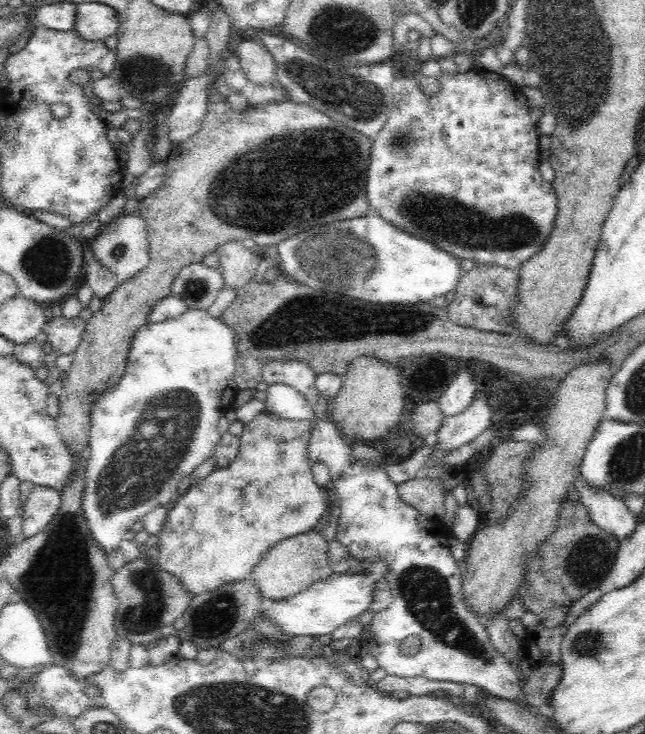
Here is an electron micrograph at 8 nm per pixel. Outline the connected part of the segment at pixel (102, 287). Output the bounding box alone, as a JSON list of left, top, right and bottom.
[82,248,119,300]

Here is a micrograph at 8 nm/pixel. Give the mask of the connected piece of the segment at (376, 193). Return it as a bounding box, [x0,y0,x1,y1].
[367,69,557,269]

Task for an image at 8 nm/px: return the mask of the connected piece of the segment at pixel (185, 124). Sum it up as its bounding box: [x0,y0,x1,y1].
[168,72,209,146]

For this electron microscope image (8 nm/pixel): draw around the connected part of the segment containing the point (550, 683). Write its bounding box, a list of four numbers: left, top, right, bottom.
[522,663,562,712]

